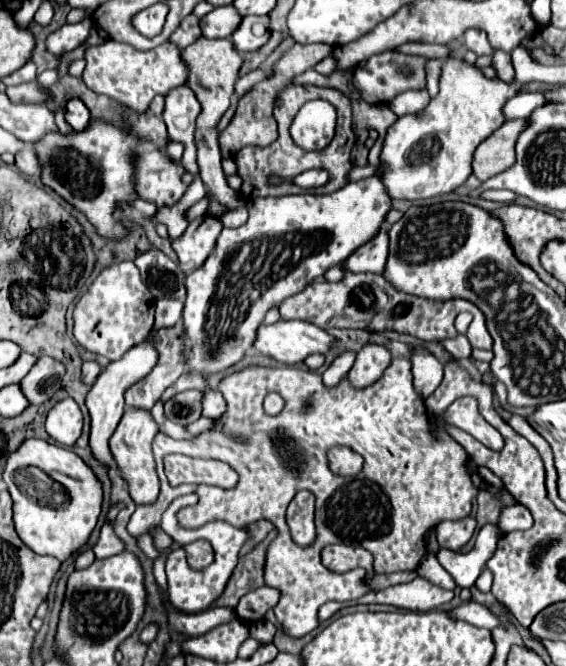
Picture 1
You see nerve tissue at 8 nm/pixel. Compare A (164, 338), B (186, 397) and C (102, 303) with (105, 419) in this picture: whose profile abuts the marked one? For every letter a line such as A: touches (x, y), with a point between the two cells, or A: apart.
A: touches (146, 374)
B: apart
C: touches (129, 349)

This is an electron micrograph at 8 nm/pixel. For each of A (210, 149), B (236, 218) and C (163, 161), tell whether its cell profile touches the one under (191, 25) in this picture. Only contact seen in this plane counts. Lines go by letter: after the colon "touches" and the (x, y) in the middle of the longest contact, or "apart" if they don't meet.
A: touches (191, 43)
B: apart
C: apart

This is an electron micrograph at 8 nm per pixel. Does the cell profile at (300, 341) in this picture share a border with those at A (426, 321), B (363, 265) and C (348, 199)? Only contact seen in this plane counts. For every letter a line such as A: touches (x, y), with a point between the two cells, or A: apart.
A: touches (305, 320)
B: apart
C: touches (256, 332)

